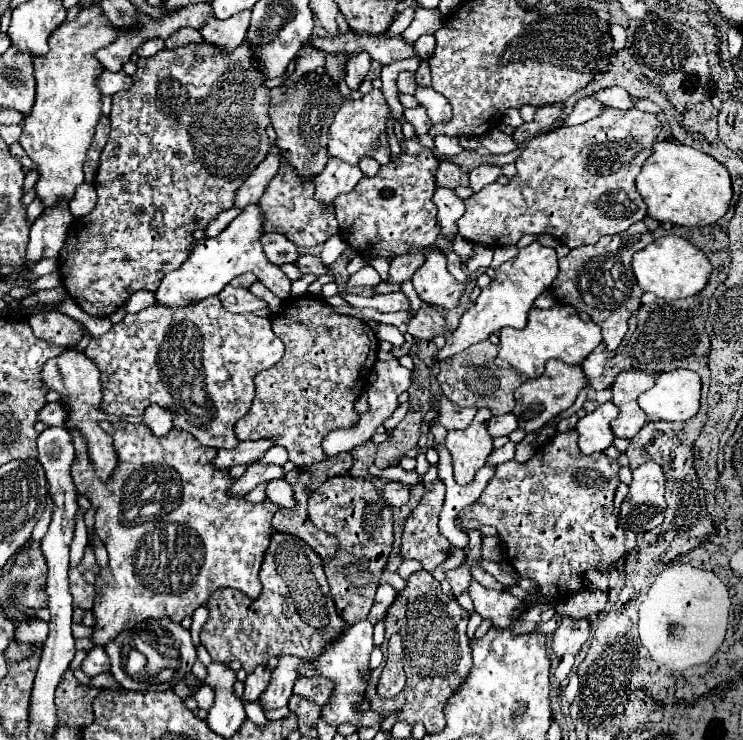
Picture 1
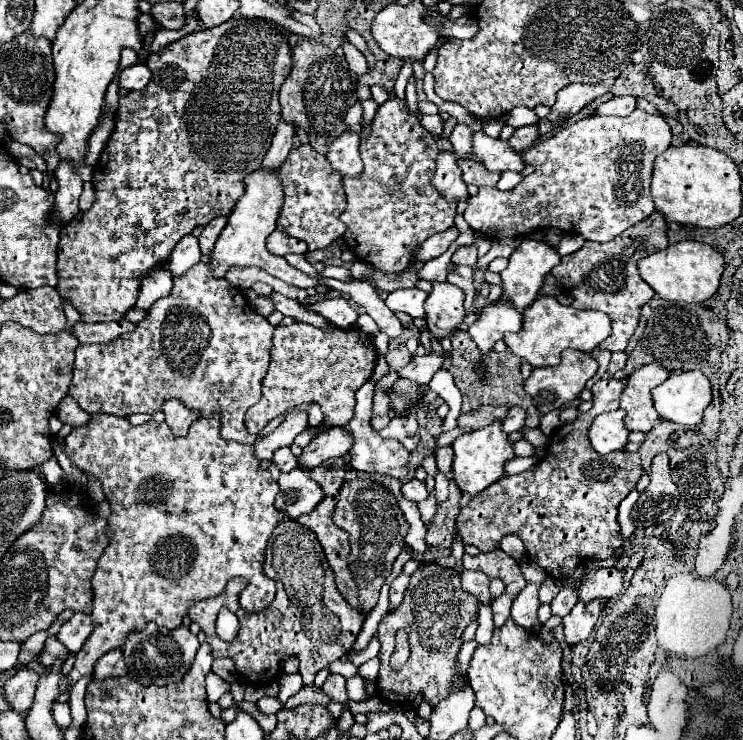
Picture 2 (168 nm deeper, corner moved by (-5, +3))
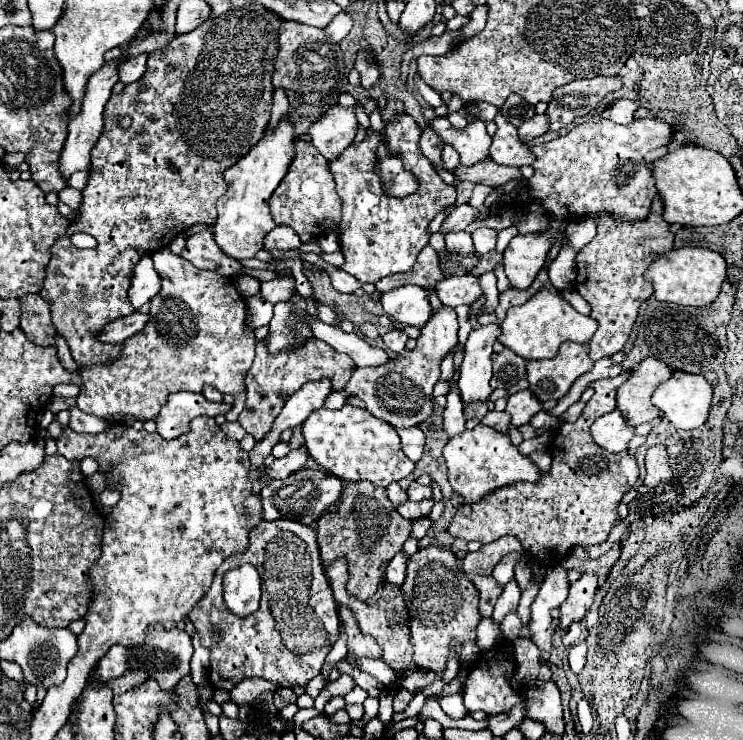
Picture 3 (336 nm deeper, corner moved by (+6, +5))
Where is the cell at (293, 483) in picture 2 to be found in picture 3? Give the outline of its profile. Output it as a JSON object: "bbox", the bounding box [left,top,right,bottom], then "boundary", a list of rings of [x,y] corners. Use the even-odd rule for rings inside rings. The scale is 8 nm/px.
{"bbox":[262,469,344,525],"boundary":[[[298,469],[286,479],[274,479],[268,485],[262,487],[262,509],[264,509],[264,519],[274,521],[274,519],[292,519],[300,521],[304,525],[312,525],[324,509],[328,509],[336,499],[340,497],[344,483],[326,473],[318,473],[312,469]]]}

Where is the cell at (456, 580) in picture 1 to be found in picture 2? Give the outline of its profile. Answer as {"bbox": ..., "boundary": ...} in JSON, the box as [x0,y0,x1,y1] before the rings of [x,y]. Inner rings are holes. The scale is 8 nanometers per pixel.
{"bbox":[463,571,493,605],"boundary":[[[463,571],[463,589],[479,599],[483,605],[491,605],[493,597],[489,591],[489,577],[479,571]]]}

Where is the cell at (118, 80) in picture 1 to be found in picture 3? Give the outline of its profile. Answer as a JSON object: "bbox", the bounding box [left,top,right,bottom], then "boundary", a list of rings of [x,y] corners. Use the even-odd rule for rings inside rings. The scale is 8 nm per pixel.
{"bbox":[118,55,148,85],"boundary":[[[138,55],[138,57],[132,57],[132,59],[124,61],[118,67],[118,79],[120,79],[120,83],[128,85],[128,83],[138,81],[144,75],[144,71],[146,71],[146,59],[148,59],[148,55]]]}

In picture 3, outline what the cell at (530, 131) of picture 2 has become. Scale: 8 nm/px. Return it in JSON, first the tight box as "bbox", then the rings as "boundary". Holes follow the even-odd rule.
{"bbox":[518,115,548,143],"boundary":[[[534,115],[532,119],[526,119],[520,127],[518,127],[518,137],[524,143],[530,143],[532,139],[544,135],[548,131],[548,119],[546,115]]]}

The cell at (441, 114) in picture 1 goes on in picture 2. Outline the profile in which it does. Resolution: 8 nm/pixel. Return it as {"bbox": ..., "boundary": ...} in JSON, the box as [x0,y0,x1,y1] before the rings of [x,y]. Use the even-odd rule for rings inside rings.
{"bbox":[449,124,473,159],"boundary":[[[457,124],[455,129],[453,129],[449,141],[451,141],[453,151],[455,151],[455,155],[457,155],[459,159],[471,155],[471,151],[473,151],[471,135],[473,135],[473,131],[471,131],[471,129],[465,124]]]}

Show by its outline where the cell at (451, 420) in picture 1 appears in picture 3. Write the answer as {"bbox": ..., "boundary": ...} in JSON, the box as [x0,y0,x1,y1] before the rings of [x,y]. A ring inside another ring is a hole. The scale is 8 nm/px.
{"bbox":[480,409,510,433],"boundary":[[[496,409],[488,411],[488,413],[480,419],[480,423],[490,425],[490,427],[494,427],[496,431],[502,431],[502,433],[506,433],[506,431],[508,431],[508,427],[510,427],[508,413],[506,413],[506,411],[496,411]]]}

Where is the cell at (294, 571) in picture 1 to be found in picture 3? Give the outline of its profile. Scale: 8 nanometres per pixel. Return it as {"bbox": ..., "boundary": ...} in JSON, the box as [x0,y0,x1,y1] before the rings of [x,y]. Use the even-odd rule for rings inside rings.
{"bbox":[188,519,340,691],"boundary":[[[276,519],[272,523],[262,521],[258,527],[252,529],[250,535],[250,547],[244,555],[234,555],[232,559],[226,559],[224,565],[220,565],[214,573],[212,587],[208,593],[194,605],[194,609],[188,613],[188,619],[194,623],[202,647],[210,649],[210,683],[216,689],[230,691],[246,677],[264,677],[268,681],[280,683],[282,687],[306,687],[310,679],[314,679],[326,655],[330,653],[332,645],[340,637],[340,617],[338,607],[328,583],[328,577],[324,573],[320,551],[316,543],[316,531],[312,527],[306,527],[304,523],[296,523],[290,519]],[[250,563],[258,569],[262,579],[262,599],[256,613],[250,617],[236,617],[222,599],[222,577],[226,571],[234,569],[236,565]],[[218,627],[222,631],[220,641],[214,641],[210,629]]]}

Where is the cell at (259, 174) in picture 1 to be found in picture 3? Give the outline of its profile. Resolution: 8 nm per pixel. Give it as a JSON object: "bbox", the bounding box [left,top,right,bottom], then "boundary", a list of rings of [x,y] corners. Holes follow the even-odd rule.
{"bbox":[268,89,288,129],"boundary":[[[276,89],[274,91],[274,105],[272,105],[272,117],[270,117],[270,123],[268,123],[268,129],[276,129],[278,123],[282,121],[282,117],[288,115],[288,99],[284,95],[284,91]]]}

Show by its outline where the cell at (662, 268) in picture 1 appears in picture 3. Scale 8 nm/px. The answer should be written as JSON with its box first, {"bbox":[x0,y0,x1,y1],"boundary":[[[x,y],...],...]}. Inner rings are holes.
{"bbox":[644,247,726,307],"boundary":[[[680,247],[664,255],[656,255],[644,273],[644,279],[652,283],[654,297],[658,301],[670,301],[676,305],[704,307],[718,297],[720,285],[726,279],[726,261],[720,253],[704,247]]]}

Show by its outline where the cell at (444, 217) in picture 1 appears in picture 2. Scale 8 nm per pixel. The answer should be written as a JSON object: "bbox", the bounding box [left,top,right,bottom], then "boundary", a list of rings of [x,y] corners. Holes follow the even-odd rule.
{"bbox":[431,151,469,201],"boundary":[[[441,151],[441,153],[439,153],[437,171],[435,171],[435,177],[433,177],[431,183],[439,189],[439,193],[441,193],[445,199],[461,201],[461,199],[469,197],[467,185],[465,185],[465,181],[461,179],[459,167],[457,167],[457,159],[455,159],[455,155],[449,153],[449,151]]]}

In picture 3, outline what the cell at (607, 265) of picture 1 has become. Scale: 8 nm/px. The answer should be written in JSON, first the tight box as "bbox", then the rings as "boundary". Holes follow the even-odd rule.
{"bbox":[574,195,674,361],"boundary":[[[656,195],[648,219],[640,223],[622,223],[620,227],[604,219],[604,223],[598,225],[596,237],[576,255],[574,289],[590,303],[590,317],[598,321],[598,331],[588,343],[588,355],[592,361],[622,351],[638,317],[640,305],[654,293],[652,285],[644,281],[642,273],[648,269],[654,253],[662,255],[672,249],[672,239],[674,235],[670,231],[670,225],[662,219],[662,203]]]}

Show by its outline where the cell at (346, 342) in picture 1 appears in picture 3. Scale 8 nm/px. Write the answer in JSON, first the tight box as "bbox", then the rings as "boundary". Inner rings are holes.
{"bbox":[238,337,356,441],"boundary":[[[316,337],[306,339],[304,345],[298,345],[294,349],[282,349],[276,353],[270,353],[266,339],[260,339],[256,343],[254,365],[248,371],[248,379],[246,379],[246,407],[240,413],[238,423],[244,427],[246,433],[250,433],[256,441],[260,441],[262,435],[268,433],[268,427],[272,425],[280,409],[284,407],[282,395],[292,395],[308,381],[318,381],[318,379],[330,379],[332,391],[344,391],[354,369],[356,363],[352,361],[350,355],[334,351]]]}

